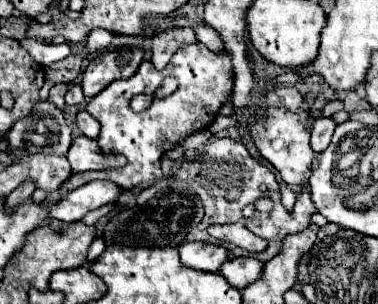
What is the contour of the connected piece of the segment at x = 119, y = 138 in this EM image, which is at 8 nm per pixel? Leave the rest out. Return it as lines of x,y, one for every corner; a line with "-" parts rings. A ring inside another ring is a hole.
197,42
197,44
189,44
189,46
181,48
173,56
169,66
161,72
155,70
155,66
151,62
145,62
137,70
137,76
109,84
109,88
105,88
105,92
99,92
95,98
89,100
87,112
93,118
97,118
101,124
101,134
97,138
99,146
107,154
109,152
123,154
127,158
127,164
125,164
125,168
113,170
113,172
73,174
61,186
61,194
67,190
73,190
85,182
91,182
95,178
107,178
125,190
137,188
137,186
149,186
155,180
163,178
161,156
167,150
171,150
173,146
177,146
181,140
191,136
193,132
209,128
209,124
213,122
213,118
219,112
219,106
233,92
233,80
235,80
235,74
233,74
231,54
229,52
215,54
207,46
-
165,76
175,76
179,80
177,92
173,92
167,98
155,98
153,104
139,114
133,112
129,106
131,98
137,94
153,94

